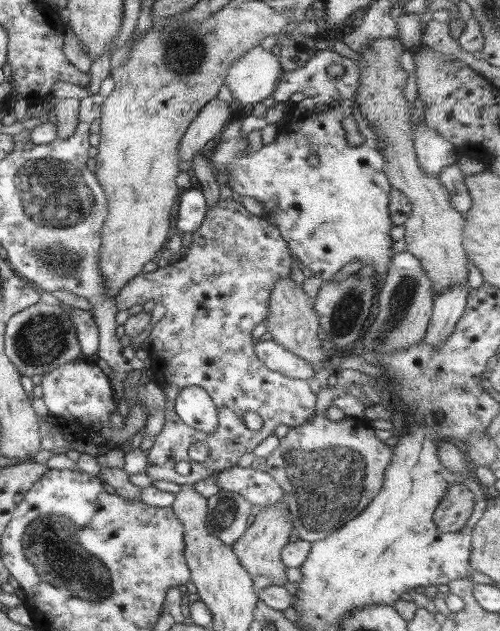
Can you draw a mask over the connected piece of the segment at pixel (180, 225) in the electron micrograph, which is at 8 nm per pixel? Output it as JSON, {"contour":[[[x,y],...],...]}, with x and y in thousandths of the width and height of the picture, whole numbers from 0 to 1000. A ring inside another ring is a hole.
{"contour":[[[400,295],[362,304],[348,333],[348,365],[386,369],[410,347],[414,322]]]}

